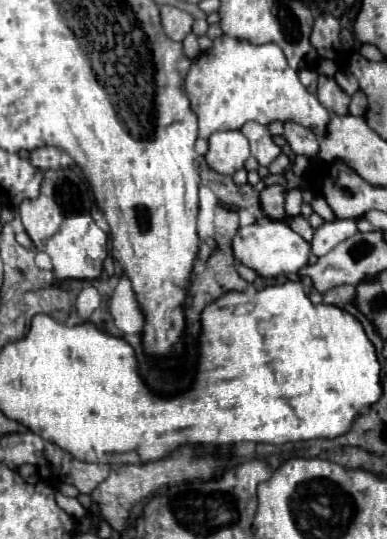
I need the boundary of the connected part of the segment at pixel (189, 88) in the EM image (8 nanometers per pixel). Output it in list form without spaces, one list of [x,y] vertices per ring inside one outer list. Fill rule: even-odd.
[[[225,35],[213,40],[213,48],[203,52],[185,76],[185,94],[199,118],[199,137],[208,139],[219,130],[239,130],[249,120],[265,126],[273,120],[295,120],[321,138],[327,132],[329,112],[299,82],[297,70],[289,68],[283,52],[275,44],[263,48],[263,44],[255,46]]]

